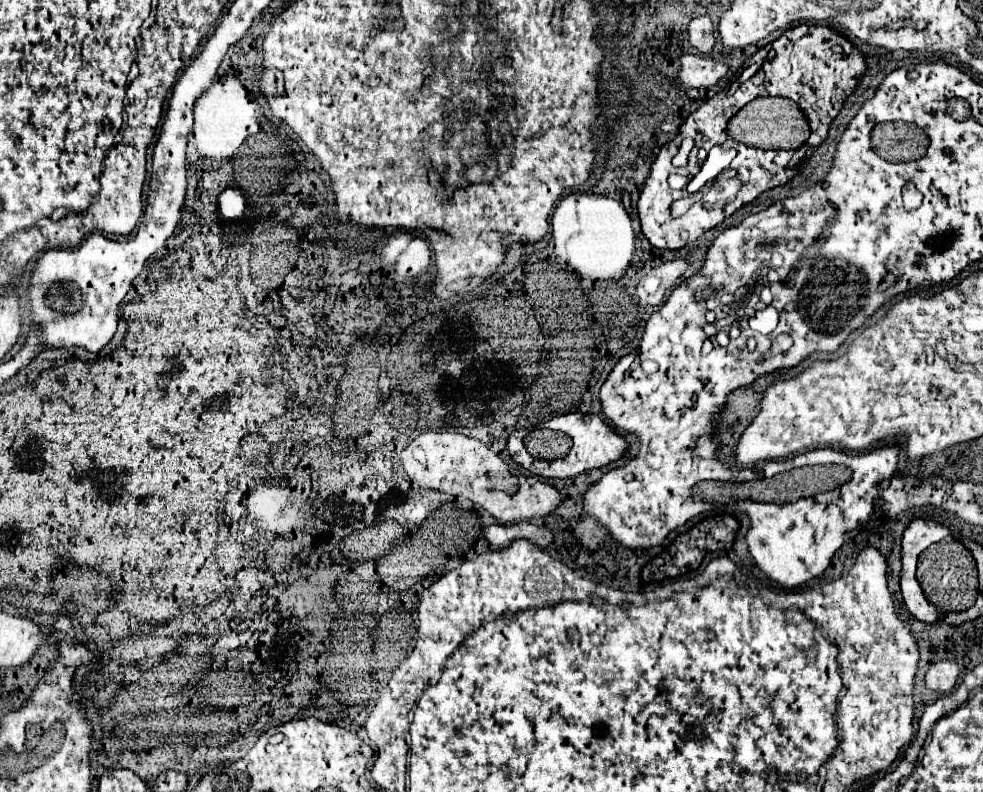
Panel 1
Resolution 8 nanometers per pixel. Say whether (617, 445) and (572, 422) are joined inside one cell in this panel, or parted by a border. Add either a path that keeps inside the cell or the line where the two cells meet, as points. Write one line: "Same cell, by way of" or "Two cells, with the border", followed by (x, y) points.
Same cell, by way of (615, 445)

